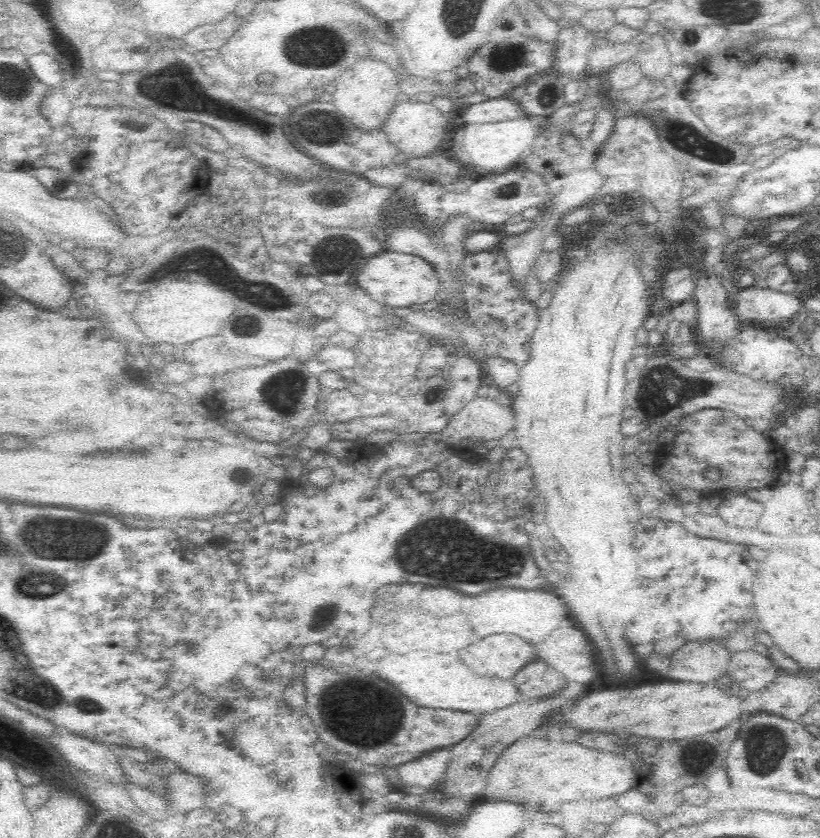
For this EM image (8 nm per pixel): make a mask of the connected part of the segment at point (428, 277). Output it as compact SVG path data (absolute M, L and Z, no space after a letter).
M390 249L383 250L374 258L370 257L352 280L352 284L368 293L374 302L388 308L419 307L422 303L434 301L439 282L432 265L426 260Z

